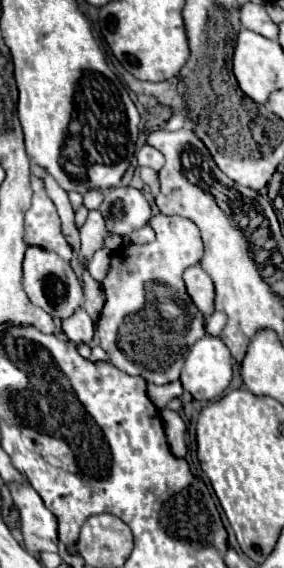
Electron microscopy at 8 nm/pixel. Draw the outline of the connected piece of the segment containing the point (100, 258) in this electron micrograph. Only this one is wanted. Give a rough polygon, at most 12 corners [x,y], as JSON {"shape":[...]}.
{"shape":[[104,250],[96,252],[88,272],[96,282],[102,282],[108,274],[110,252]]}

